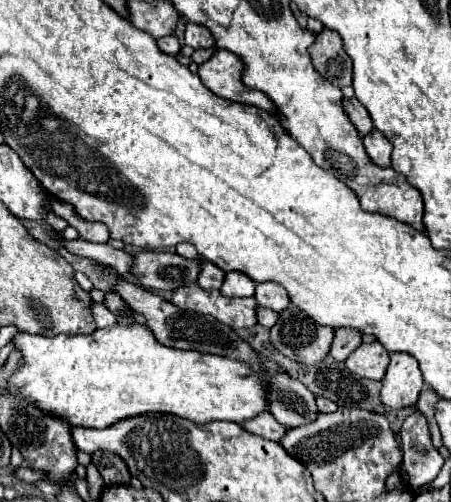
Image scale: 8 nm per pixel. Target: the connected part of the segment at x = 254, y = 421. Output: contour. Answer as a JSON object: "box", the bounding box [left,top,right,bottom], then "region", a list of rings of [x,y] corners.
{"box":[242,412,286,442],"region":[[[262,412],[256,418],[250,418],[248,422],[242,424],[242,428],[250,434],[256,434],[256,436],[262,436],[262,438],[274,440],[274,442],[278,442],[282,438],[282,434],[286,432],[286,428],[278,426],[276,418],[270,412]]]}

